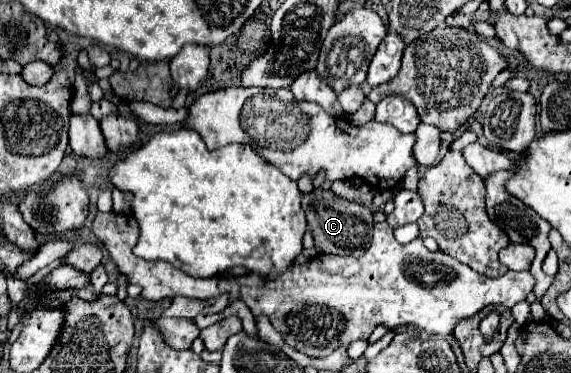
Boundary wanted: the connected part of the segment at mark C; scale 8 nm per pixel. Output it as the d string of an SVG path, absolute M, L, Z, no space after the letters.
M313 188L313 192L303 194L303 210L307 214L317 252L337 256L361 256L369 248L373 232L373 212L367 206L357 206L333 194L331 190Z

